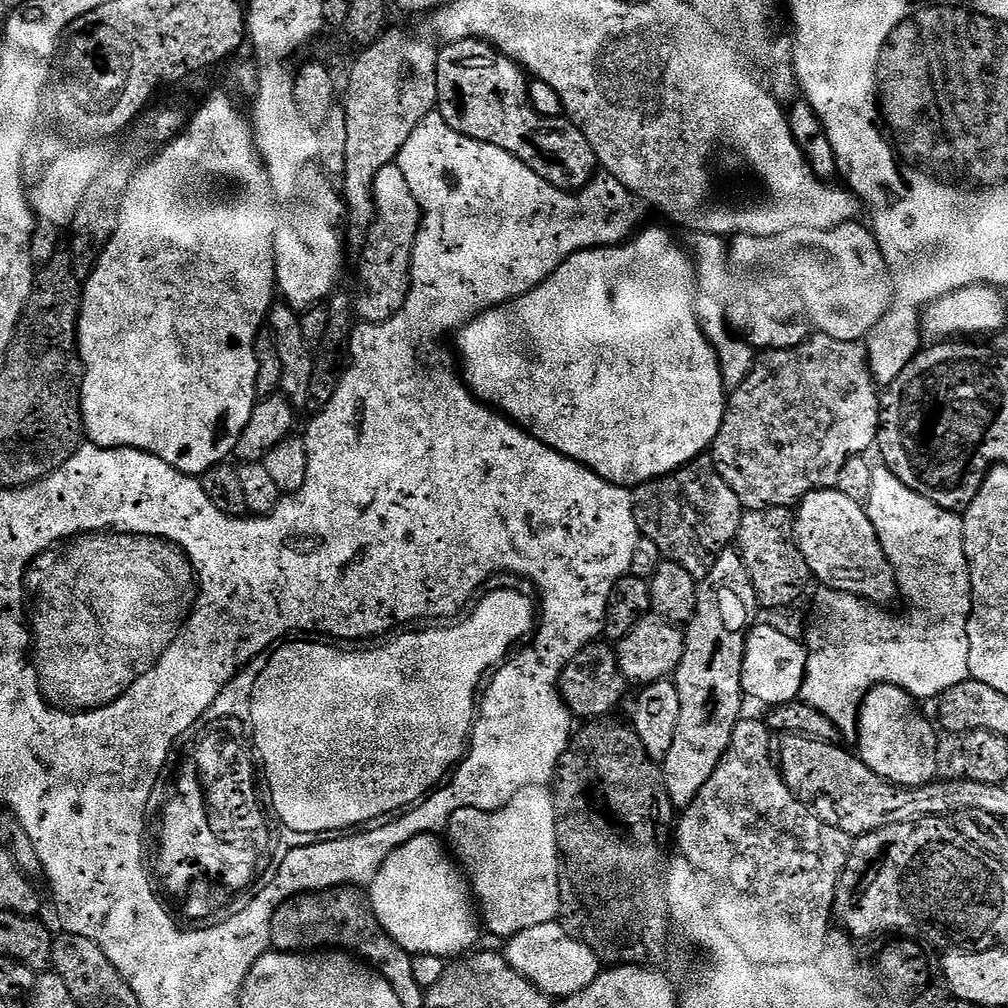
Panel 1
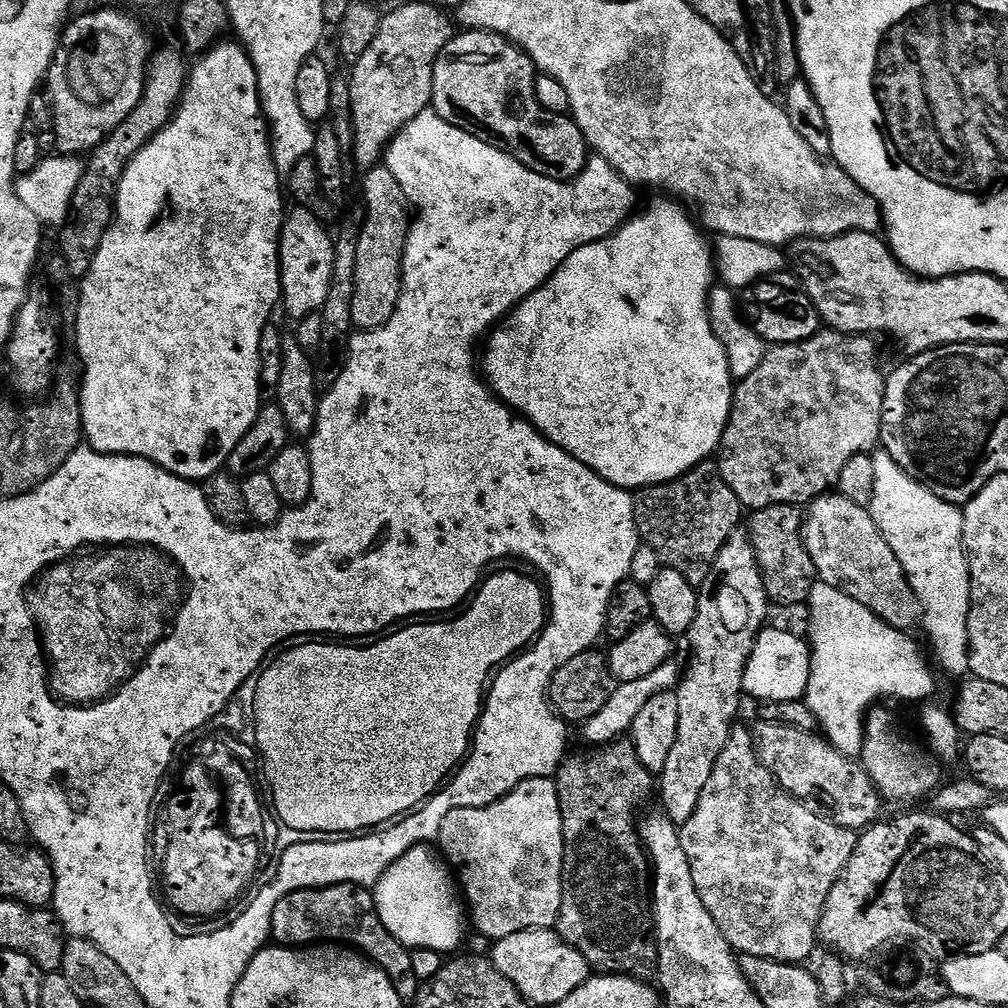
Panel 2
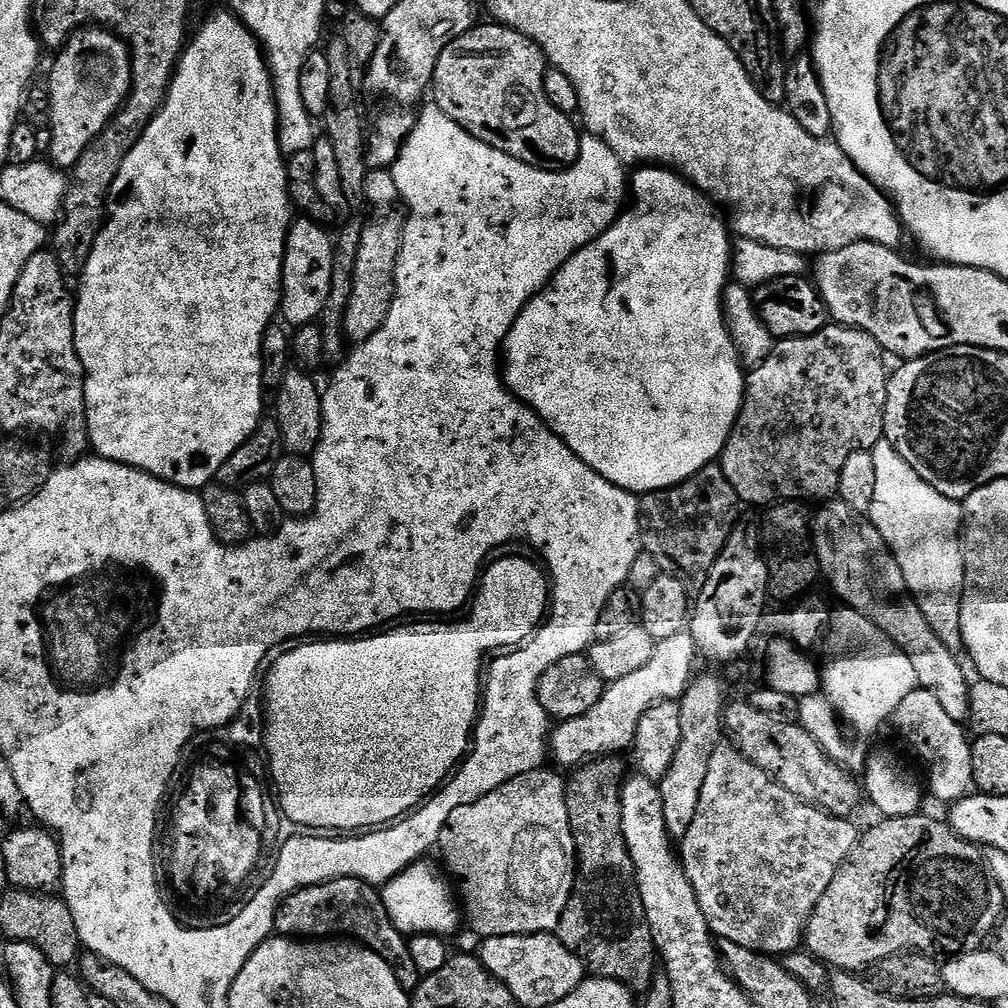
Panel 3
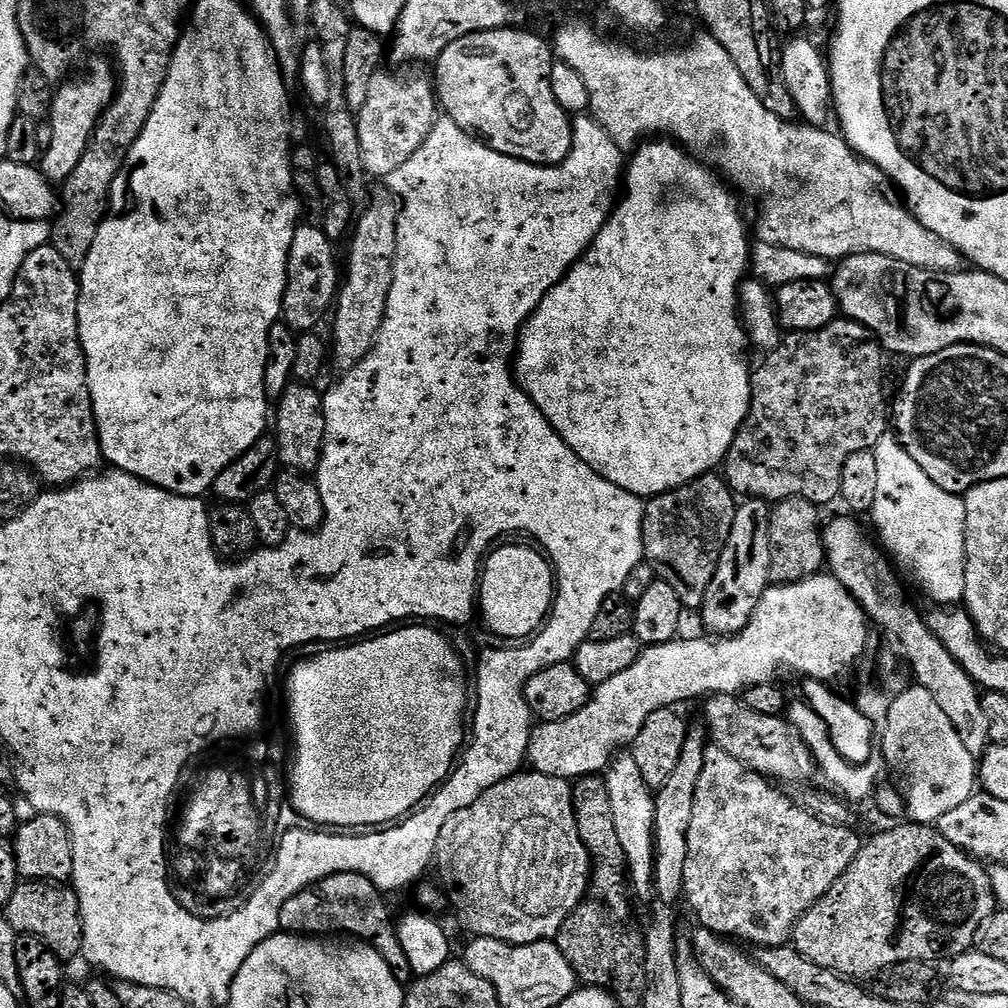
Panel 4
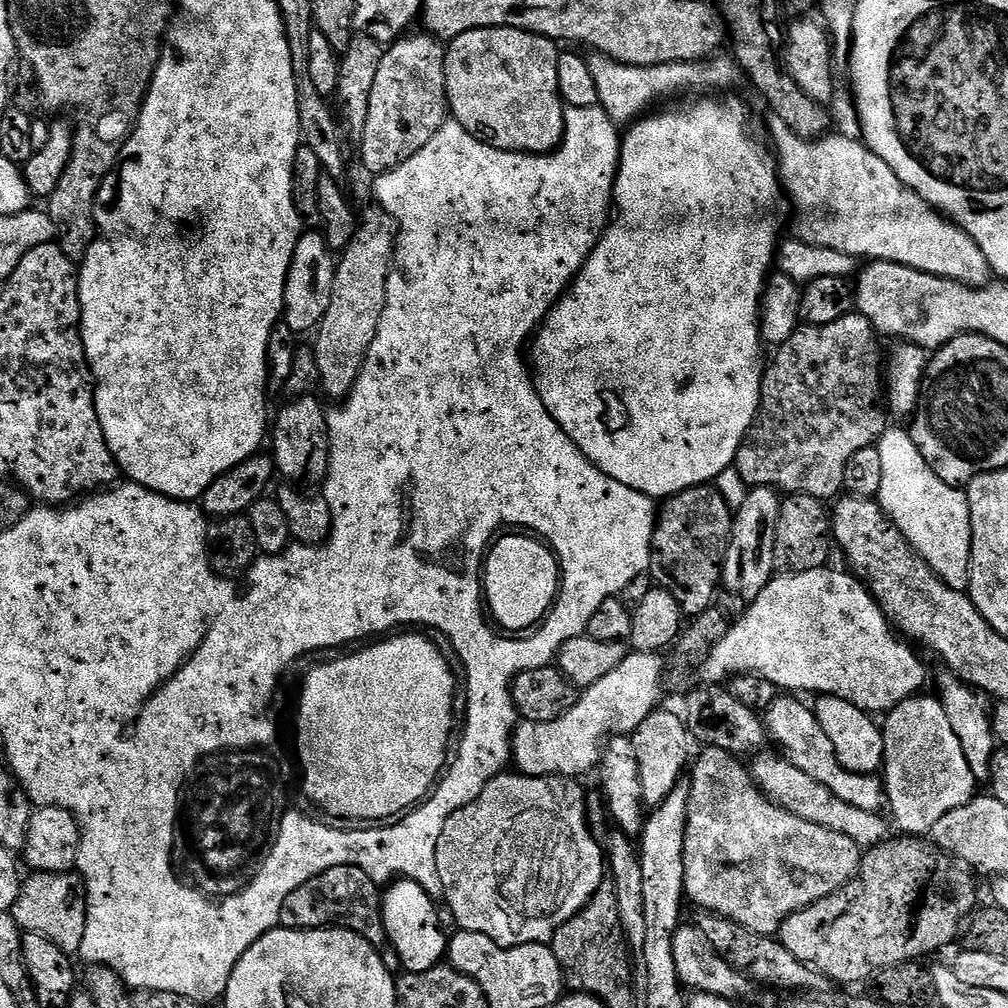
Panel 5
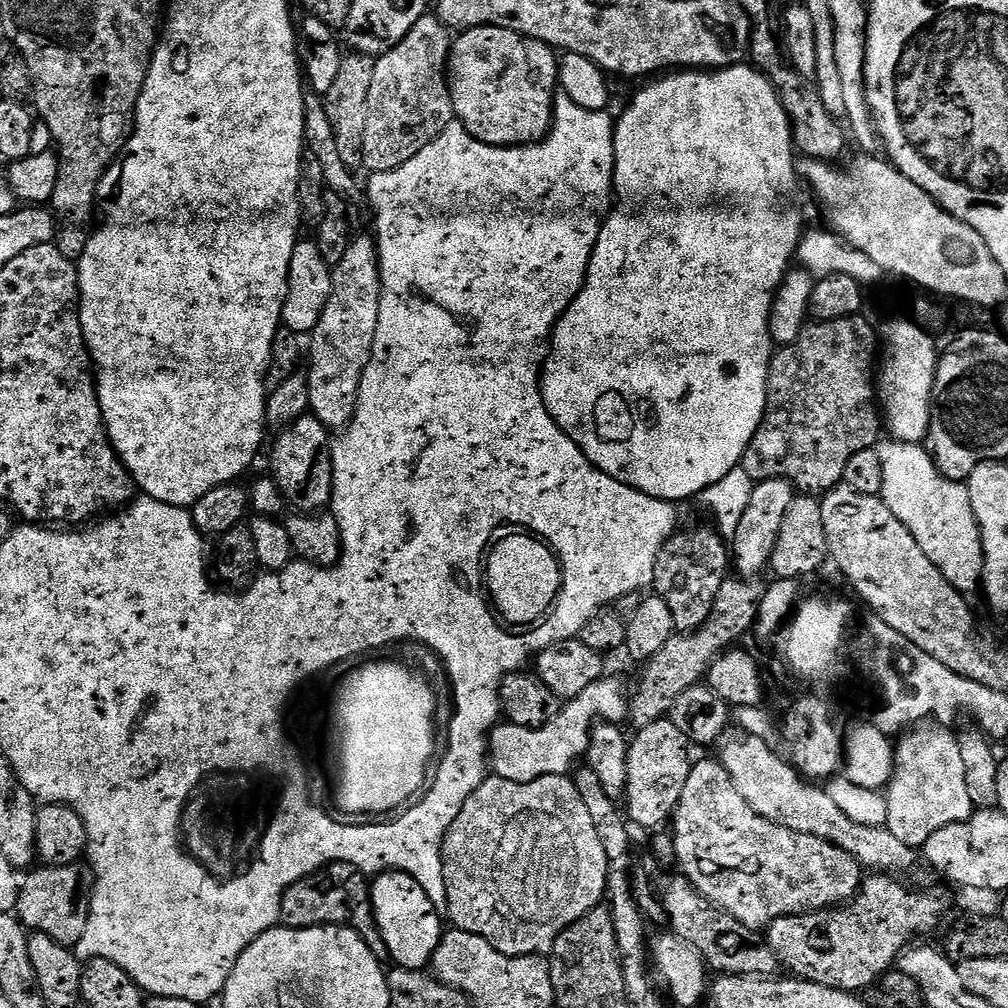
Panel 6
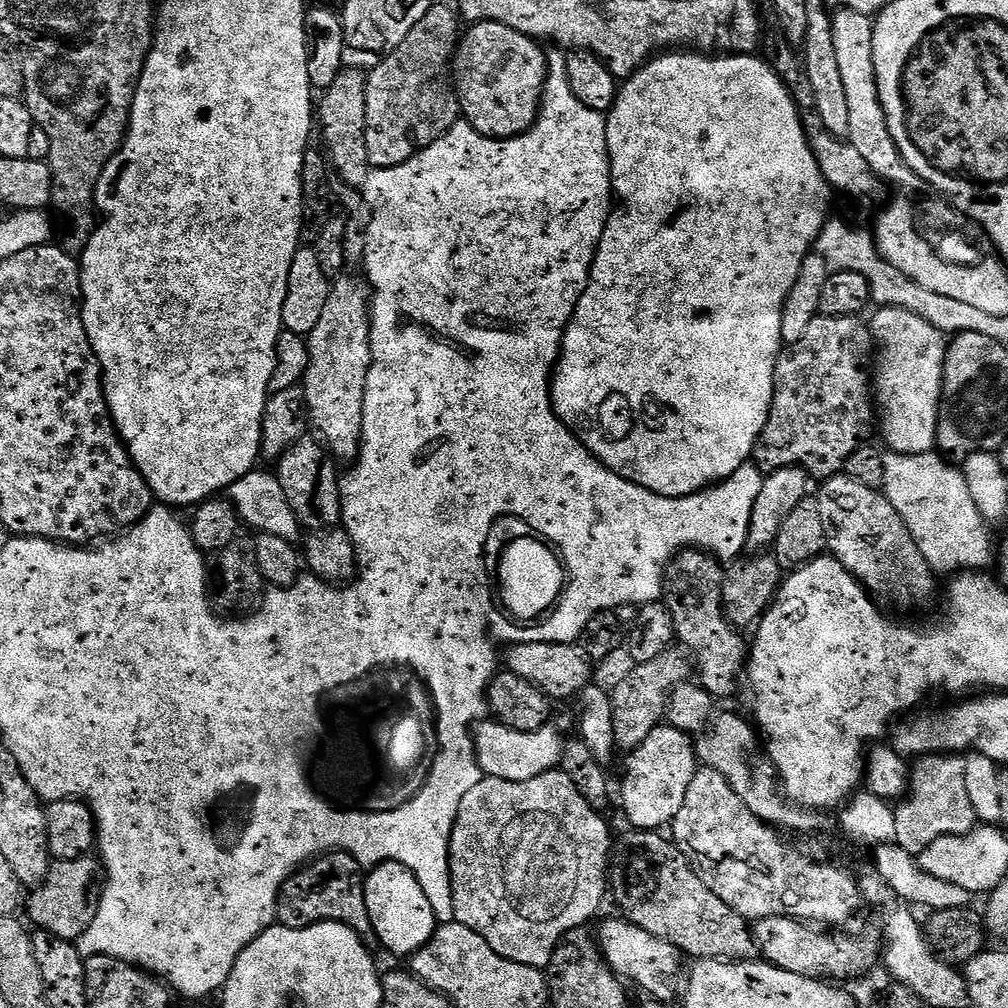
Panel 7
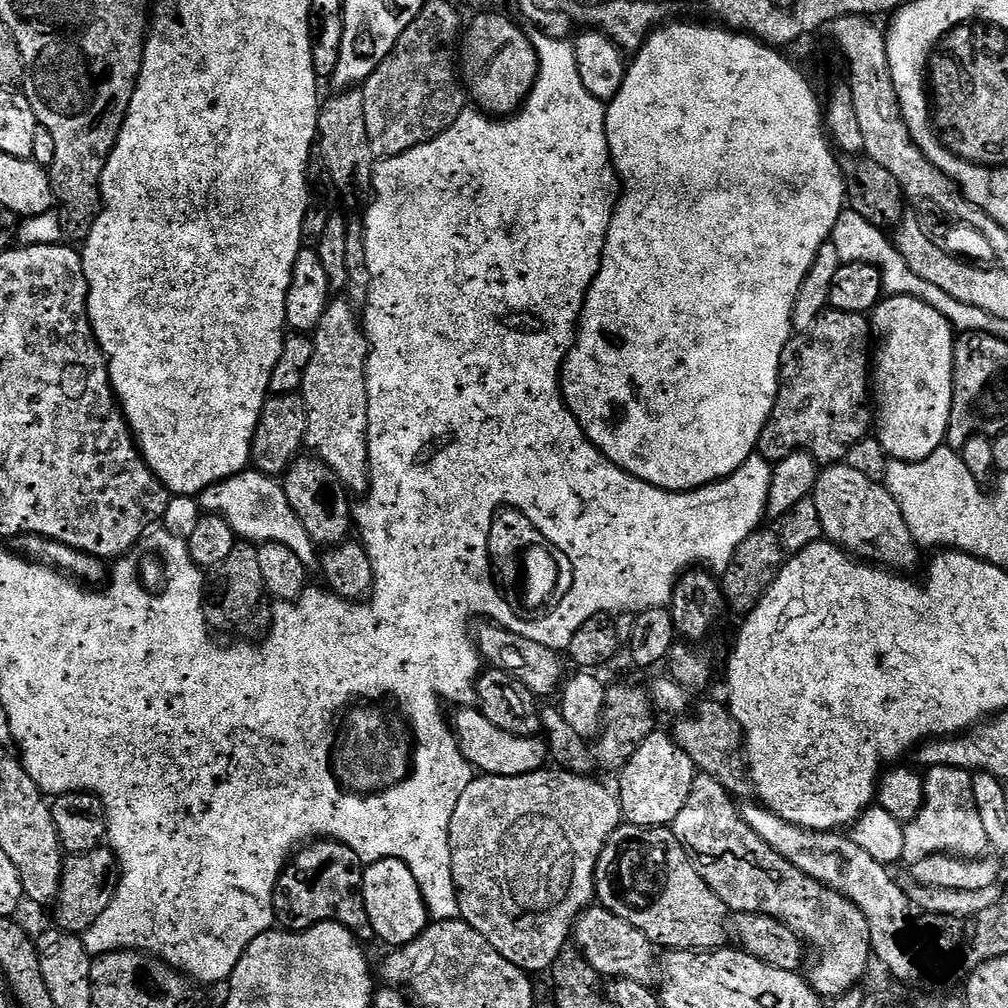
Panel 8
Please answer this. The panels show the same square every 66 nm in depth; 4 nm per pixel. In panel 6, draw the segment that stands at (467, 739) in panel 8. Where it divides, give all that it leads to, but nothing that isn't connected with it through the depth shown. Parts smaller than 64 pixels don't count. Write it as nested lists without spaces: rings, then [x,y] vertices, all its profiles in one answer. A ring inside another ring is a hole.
[[[601,678],[586,686],[576,699],[567,701],[548,724],[527,728],[507,722],[497,723],[488,737],[490,768],[510,782],[534,782],[543,776],[568,776],[588,754],[588,743],[597,722],[620,724],[630,716],[630,696],[616,680]]]

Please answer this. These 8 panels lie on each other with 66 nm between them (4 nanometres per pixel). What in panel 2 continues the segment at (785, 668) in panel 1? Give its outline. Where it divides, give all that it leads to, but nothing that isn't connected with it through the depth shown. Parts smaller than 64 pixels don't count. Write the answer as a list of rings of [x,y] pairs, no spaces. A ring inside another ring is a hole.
[[[761,628],[754,650],[746,662],[744,675],[745,693],[759,702],[786,702],[804,700],[808,695],[808,683],[812,673],[812,649],[803,635],[795,636],[784,628]]]

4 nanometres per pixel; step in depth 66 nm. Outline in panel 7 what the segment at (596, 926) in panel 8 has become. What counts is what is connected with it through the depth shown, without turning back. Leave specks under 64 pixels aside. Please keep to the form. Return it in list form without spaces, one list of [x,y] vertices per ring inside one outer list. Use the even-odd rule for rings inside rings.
[[[615,919],[604,920],[600,924],[598,947],[600,955],[604,957],[604,963],[629,985],[637,984],[642,991],[649,992],[656,1000],[672,1000],[675,996],[677,999],[682,988],[680,967],[686,963],[682,953],[674,945],[660,938],[654,938],[652,934],[646,934],[646,930],[629,924],[627,920]]]

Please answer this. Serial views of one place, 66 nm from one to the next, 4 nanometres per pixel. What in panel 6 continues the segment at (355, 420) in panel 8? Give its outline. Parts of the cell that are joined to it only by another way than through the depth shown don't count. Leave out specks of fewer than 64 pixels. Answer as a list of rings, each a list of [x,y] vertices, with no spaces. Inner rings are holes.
[[[368,234],[357,235],[349,243],[342,262],[332,268],[330,298],[326,310],[322,310],[322,318],[318,318],[318,326],[310,334],[312,349],[306,352],[307,359],[308,356],[312,359],[306,369],[310,390],[308,406],[311,415],[317,416],[330,430],[343,430],[352,420],[362,374],[372,357],[381,295],[377,241]]]

